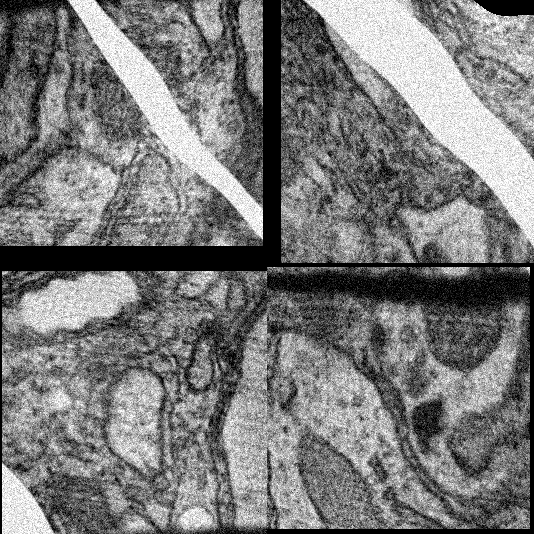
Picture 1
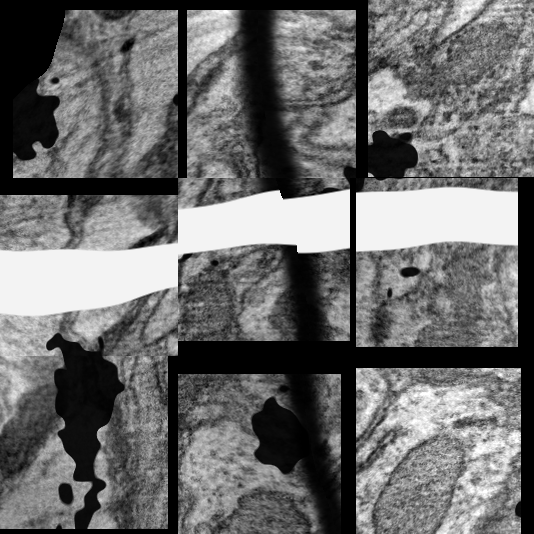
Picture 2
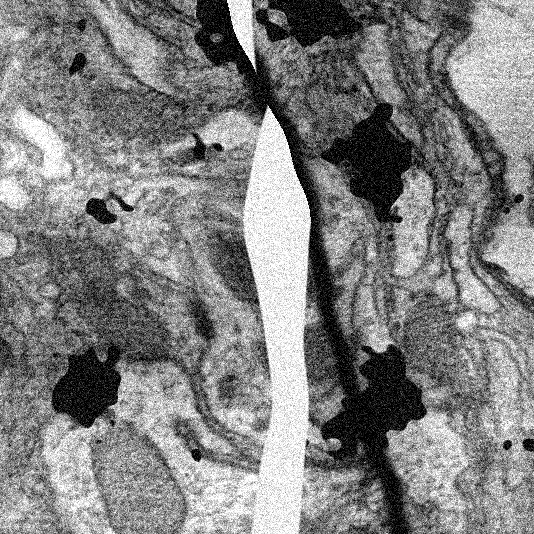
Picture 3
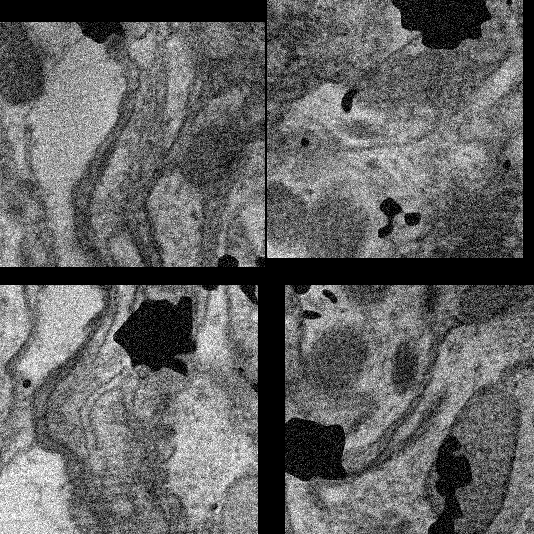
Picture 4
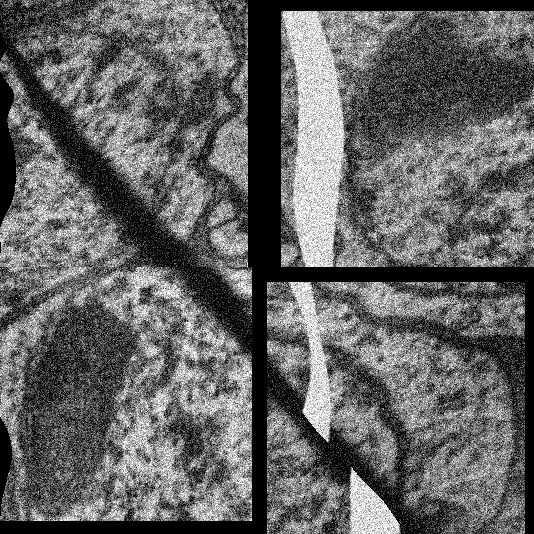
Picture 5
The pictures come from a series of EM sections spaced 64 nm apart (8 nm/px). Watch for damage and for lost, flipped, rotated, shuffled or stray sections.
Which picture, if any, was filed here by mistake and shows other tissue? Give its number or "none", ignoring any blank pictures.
5

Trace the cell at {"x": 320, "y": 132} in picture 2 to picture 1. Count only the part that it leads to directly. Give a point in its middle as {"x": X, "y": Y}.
{"x": 454, "y": 237}

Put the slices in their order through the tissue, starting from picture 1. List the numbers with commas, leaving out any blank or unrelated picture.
1, 4, 3, 2

